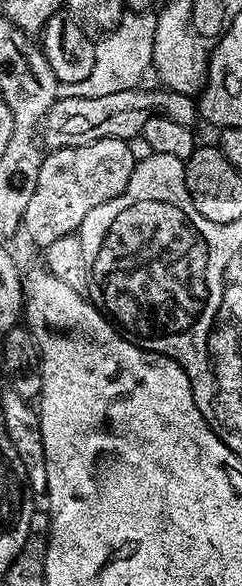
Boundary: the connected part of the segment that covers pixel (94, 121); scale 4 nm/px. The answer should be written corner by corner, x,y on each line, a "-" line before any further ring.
136,87
97,98
60,96
43,119
41,141
51,151
77,147
101,139
130,142
131,137
138,138
142,134
145,123
156,114
165,119
173,119
173,123
181,123
181,127
192,127
196,124
195,120
198,122
201,117
196,98
192,94
178,93
162,87
151,90

